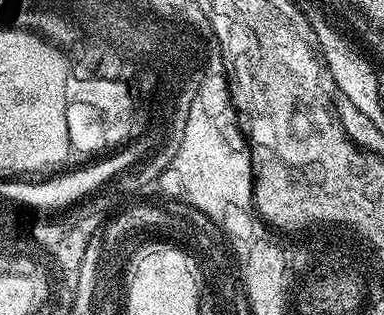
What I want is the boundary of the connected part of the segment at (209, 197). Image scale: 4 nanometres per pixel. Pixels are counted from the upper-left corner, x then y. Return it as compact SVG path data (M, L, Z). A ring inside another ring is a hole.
M236 104L218 115L212 113L190 113L186 122L184 140L177 155L169 163L167 174L178 177L179 189L170 193L171 198L194 203L221 230L228 235L234 233L241 241L252 237L253 229L262 227L258 218L256 201L252 197L252 149L234 149L226 139L226 133L239 129L242 124L236 114Z

